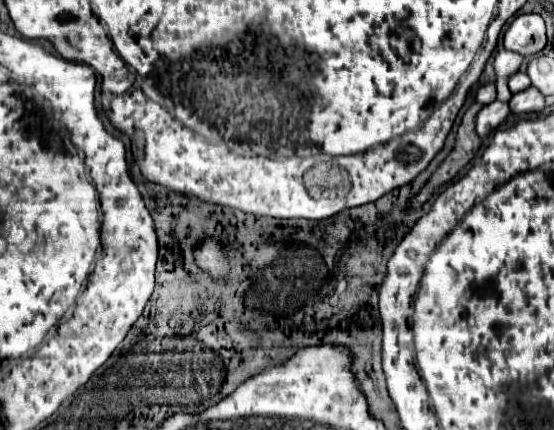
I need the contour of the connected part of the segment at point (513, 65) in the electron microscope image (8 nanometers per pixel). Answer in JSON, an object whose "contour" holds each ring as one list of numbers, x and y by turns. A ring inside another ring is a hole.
{"contour":[[506,49,498,51,494,57,494,75,496,75,496,89,498,89,498,101,508,103,512,93,508,89,508,79,514,75,522,65,522,55,510,53]]}

